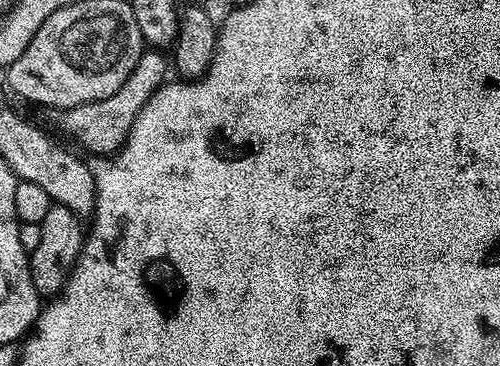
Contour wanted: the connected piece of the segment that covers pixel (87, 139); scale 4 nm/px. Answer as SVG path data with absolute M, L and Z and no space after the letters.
M145 51L141 53L134 71L130 71L126 83L122 83L122 87L118 87L114 95L106 99L98 99L94 103L79 105L63 114L65 127L80 140L84 148L89 149L92 153L104 153L100 155L112 155L123 149L134 119L138 119L138 111L142 111L150 95L154 95L154 91L158 91L161 85L169 80L169 58L167 61L160 53L163 52Z

